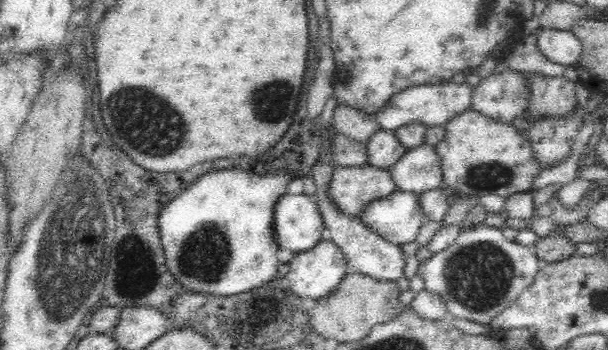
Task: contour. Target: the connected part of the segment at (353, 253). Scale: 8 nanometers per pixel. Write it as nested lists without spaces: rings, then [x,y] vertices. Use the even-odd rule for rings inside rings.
[[[316,163],[312,167],[312,177],[316,187],[318,187],[314,197],[318,202],[318,206],[320,206],[320,210],[322,210],[325,226],[332,232],[331,241],[343,253],[350,270],[360,272],[363,276],[368,276],[378,281],[396,282],[400,277],[404,276],[404,267],[406,267],[408,256],[398,244],[386,240],[373,227],[367,225],[360,215],[349,215],[348,212],[344,212],[338,206],[338,202],[330,194],[330,181],[332,181],[333,173],[334,168],[328,164]]]

